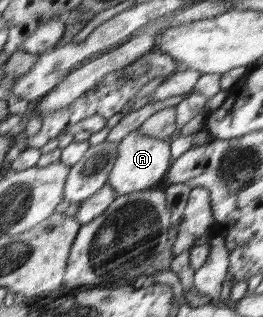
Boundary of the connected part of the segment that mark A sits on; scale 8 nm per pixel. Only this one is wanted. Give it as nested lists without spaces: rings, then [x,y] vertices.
[[[136,129],[120,140],[118,158],[107,183],[117,196],[135,193],[147,186],[155,186],[155,182],[165,180],[171,165],[169,140],[147,136]]]

